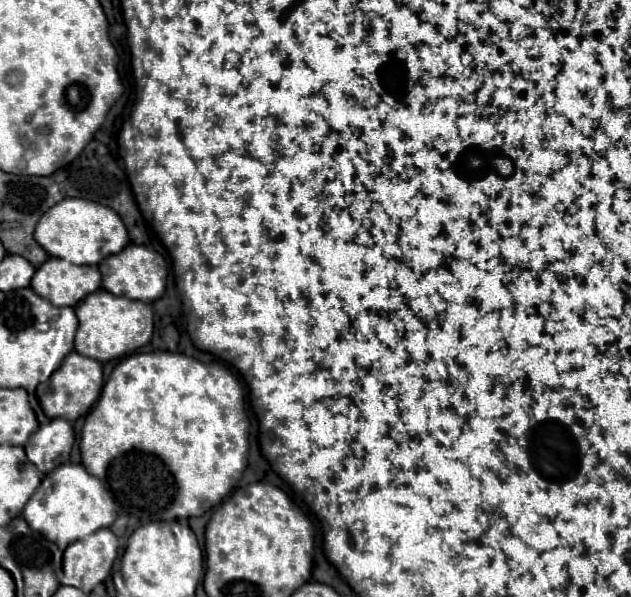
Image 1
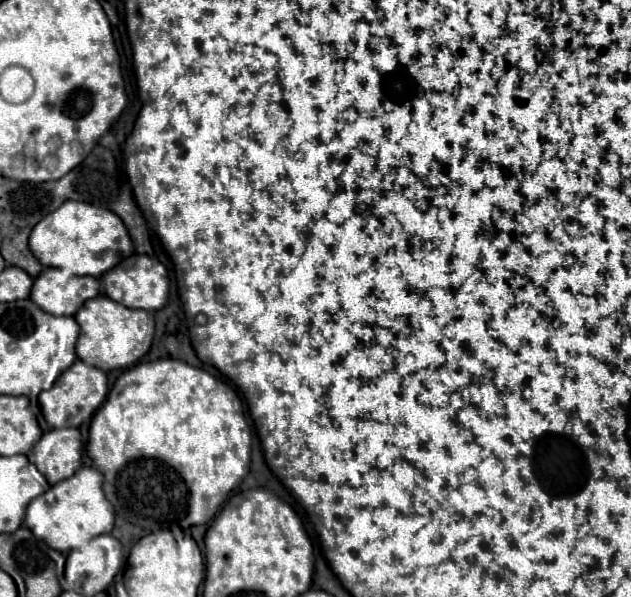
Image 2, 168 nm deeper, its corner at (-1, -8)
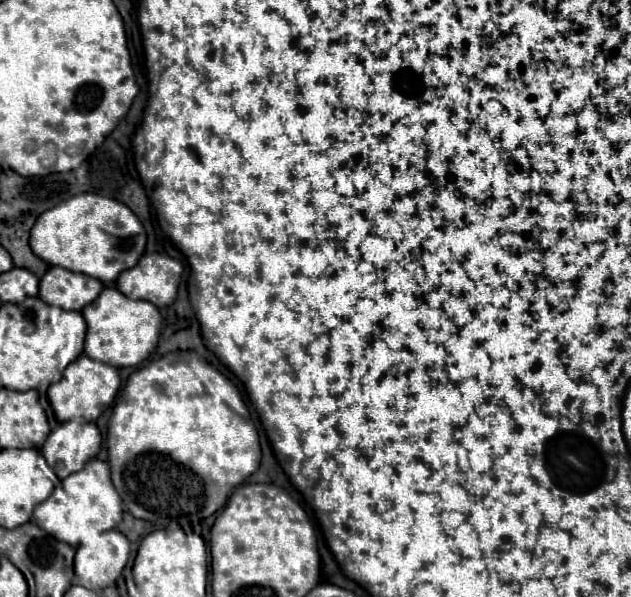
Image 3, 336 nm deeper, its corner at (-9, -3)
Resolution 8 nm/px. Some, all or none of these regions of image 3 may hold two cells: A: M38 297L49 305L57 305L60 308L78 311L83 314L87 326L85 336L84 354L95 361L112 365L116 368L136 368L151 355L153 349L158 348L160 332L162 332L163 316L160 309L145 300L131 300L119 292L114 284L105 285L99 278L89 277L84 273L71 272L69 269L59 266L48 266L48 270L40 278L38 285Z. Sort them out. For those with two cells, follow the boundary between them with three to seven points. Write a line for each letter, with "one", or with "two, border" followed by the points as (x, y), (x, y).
A: two, border (105, 285), (101, 292), (79, 311)

